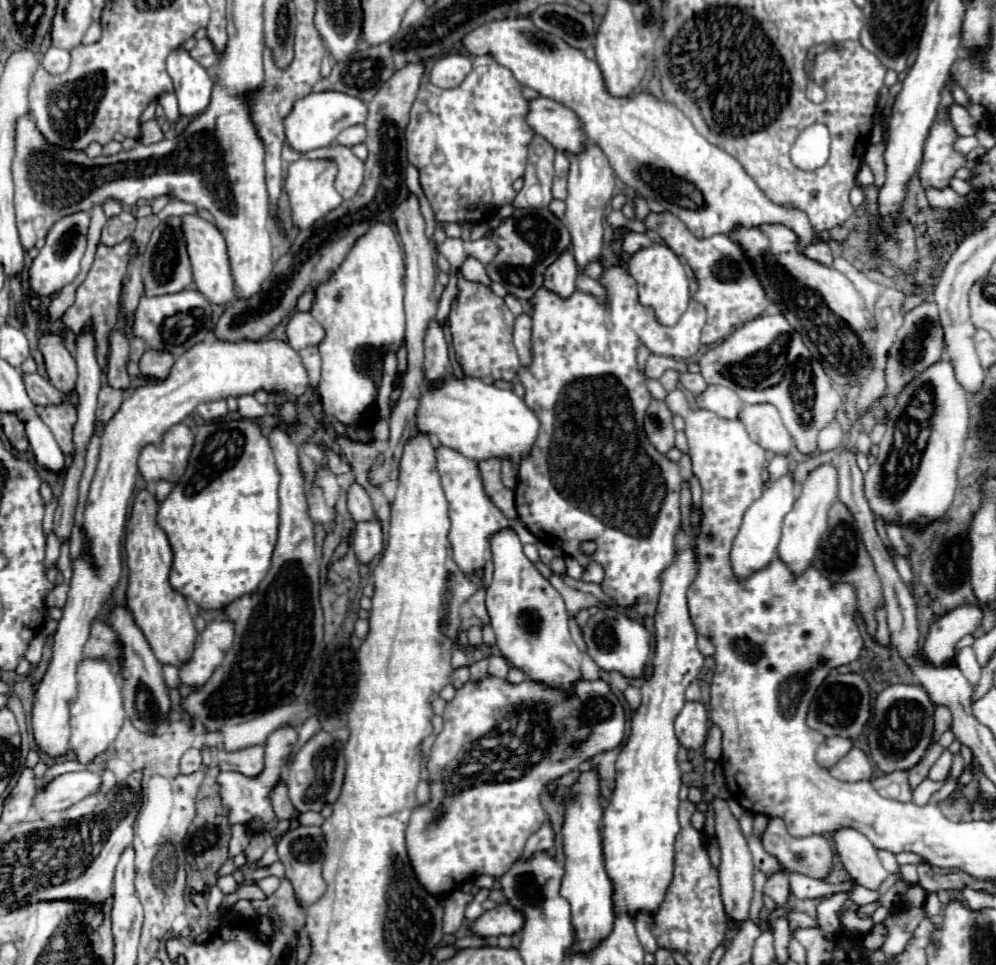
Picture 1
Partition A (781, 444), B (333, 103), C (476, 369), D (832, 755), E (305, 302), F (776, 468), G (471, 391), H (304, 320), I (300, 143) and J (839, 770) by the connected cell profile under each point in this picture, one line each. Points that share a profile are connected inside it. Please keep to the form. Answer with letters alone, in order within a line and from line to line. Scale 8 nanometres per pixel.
A
B I
C
D
E
F
G
H
J

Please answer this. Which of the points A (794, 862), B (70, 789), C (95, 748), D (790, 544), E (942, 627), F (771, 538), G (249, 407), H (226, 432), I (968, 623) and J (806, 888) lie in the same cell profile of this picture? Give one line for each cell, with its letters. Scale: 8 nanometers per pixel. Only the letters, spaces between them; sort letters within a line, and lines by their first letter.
A
B
C
D
E I
F
G
H
J

